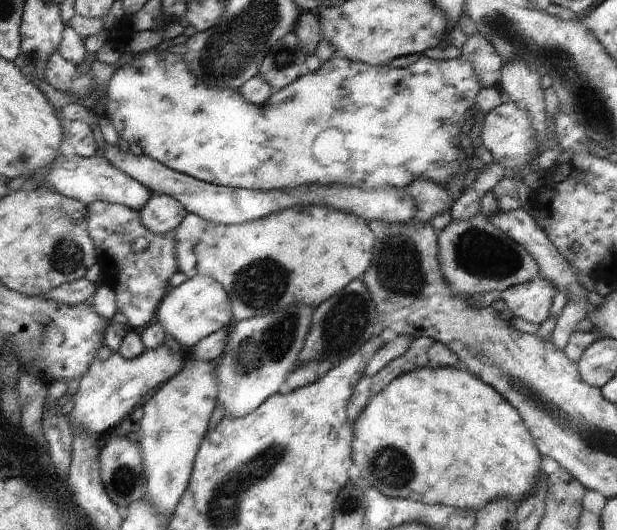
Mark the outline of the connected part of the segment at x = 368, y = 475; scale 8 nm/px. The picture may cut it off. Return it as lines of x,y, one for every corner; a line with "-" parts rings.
423,367
399,375
383,391
379,391
373,397
370,397
365,409
361,411
356,422
352,425
352,430
355,472
361,476
366,486
375,488
387,497
477,511
483,509
487,503
497,499
509,499
509,501
513,501
513,503
519,505
529,493
533,493
539,477
544,475
543,457
537,447
535,447
533,437
531,437
529,429
527,429
525,422
521,419
517,410
501,394
497,393
493,387
481,381
481,379
472,373
469,373
468,370
463,371
463,369
455,367
437,367
437,369

